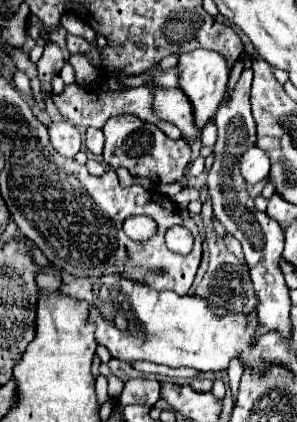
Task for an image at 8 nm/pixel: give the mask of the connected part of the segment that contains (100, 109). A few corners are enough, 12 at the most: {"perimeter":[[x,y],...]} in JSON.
{"perimeter":[[77,83],[51,91],[59,113],[77,127],[111,115],[137,115],[167,137],[181,131],[151,111],[153,87],[93,91]]}

